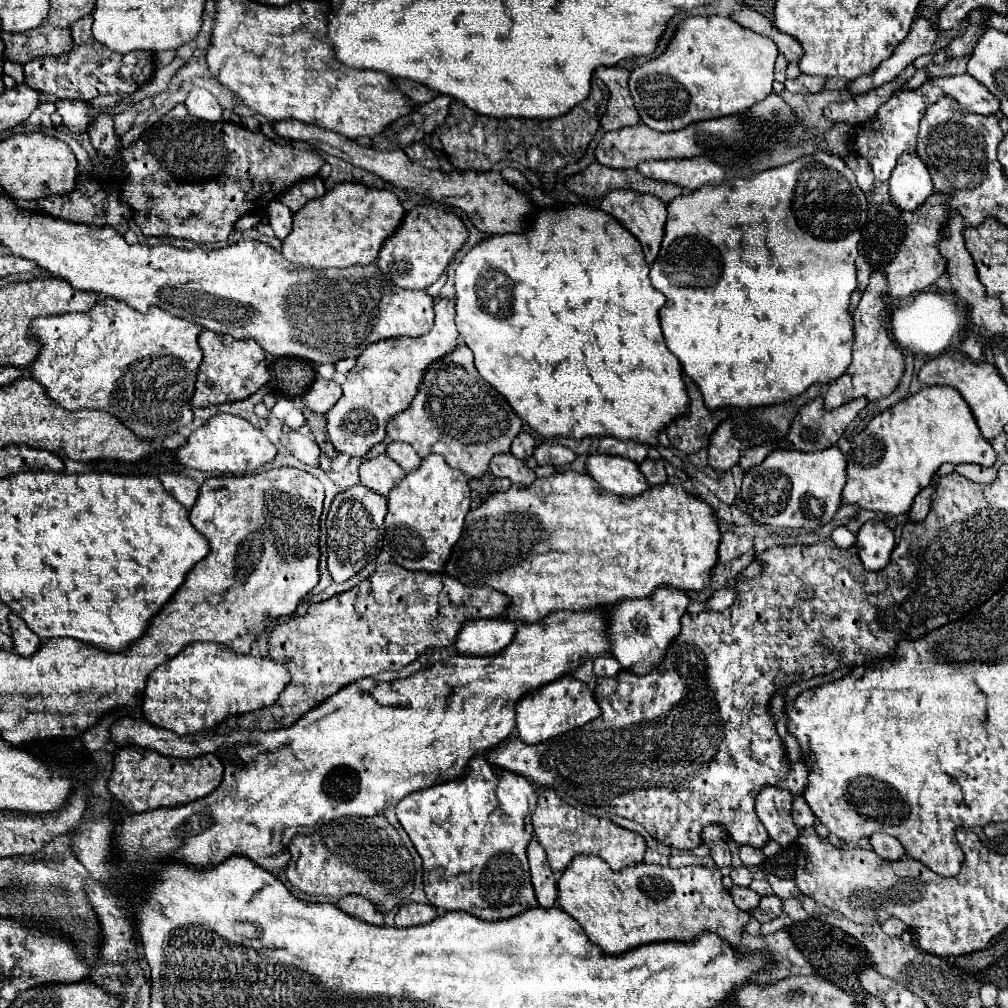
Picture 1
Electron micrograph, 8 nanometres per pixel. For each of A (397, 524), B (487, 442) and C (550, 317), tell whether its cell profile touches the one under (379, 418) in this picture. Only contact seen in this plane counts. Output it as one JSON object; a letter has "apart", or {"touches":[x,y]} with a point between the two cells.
{"A":"apart","B":{"touches":[419,385]},"C":{"touches":[454,321]}}

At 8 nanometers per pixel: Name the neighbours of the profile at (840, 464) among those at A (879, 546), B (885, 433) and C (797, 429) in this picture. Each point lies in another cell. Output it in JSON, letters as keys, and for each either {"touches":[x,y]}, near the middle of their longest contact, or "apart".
{"A":"apart","B":{"touches":[845,482]},"C":{"touches":[810,451]}}

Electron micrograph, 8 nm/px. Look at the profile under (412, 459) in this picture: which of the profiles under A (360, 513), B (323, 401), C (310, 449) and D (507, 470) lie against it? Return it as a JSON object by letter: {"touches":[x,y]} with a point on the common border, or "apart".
{"A":"apart","B":"apart","C":"apart","D":"apart"}

